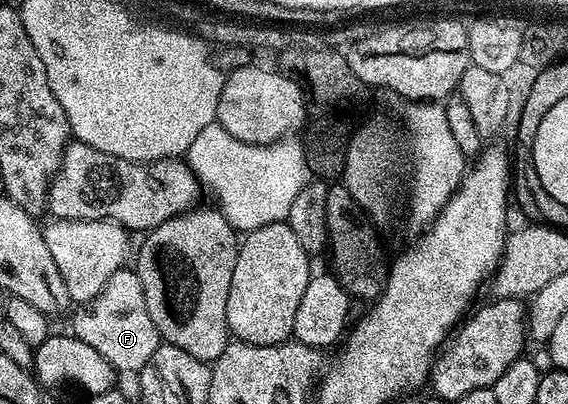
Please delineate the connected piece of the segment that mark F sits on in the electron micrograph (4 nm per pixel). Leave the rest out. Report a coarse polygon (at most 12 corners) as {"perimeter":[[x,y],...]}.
{"perimeter":[[139,275],[78,306],[72,336],[121,373],[161,345]]}

